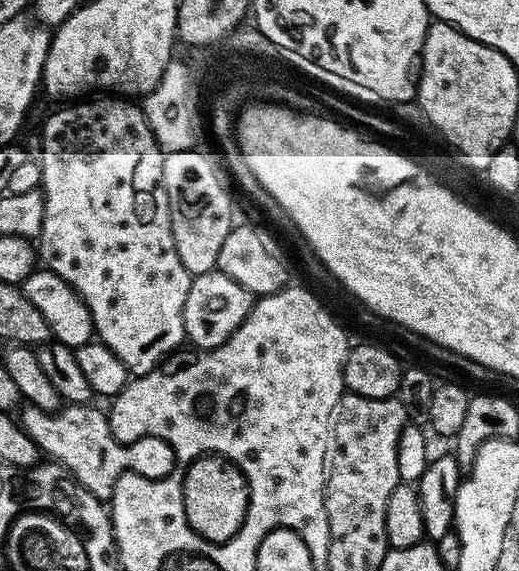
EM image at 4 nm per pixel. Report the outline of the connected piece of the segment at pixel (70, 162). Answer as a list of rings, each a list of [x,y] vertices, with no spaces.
[[[90,96],[85,100],[74,100],[69,104],[59,105],[62,107],[60,107],[55,114],[48,115],[46,123],[42,126],[42,155],[40,155],[40,161],[42,164],[42,185],[40,189],[44,196],[44,224],[42,225],[42,230],[38,233],[36,239],[36,254],[40,259],[41,265],[45,267],[45,269],[56,272],[56,276],[68,280],[68,284],[79,296],[81,296],[84,300],[84,304],[88,304],[88,312],[94,321],[94,332],[97,341],[103,342],[108,349],[112,352],[116,352],[116,356],[120,356],[120,360],[124,360],[126,369],[130,371],[131,375],[137,376],[140,374],[147,374],[147,372],[154,369],[154,367],[157,366],[163,358],[175,353],[175,351],[183,345],[184,339],[186,338],[186,329],[184,328],[184,300],[188,300],[188,288],[190,287],[190,279],[192,276],[186,271],[184,264],[180,264],[180,256],[176,256],[176,244],[172,240],[172,224],[170,223],[170,213],[168,212],[168,196],[164,192],[164,184],[162,183],[162,160],[164,157],[164,151],[154,138],[154,134],[147,122],[147,117],[143,114],[143,107],[138,104],[133,106],[133,104],[135,104],[133,101],[127,100],[122,96],[114,96],[118,98],[102,97],[106,96]]]

